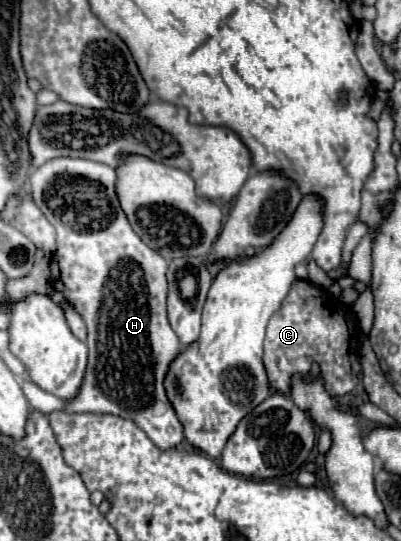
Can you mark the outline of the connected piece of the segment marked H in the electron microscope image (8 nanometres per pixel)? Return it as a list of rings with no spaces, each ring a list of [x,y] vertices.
[[[80,158],[48,160],[44,166],[36,168],[30,176],[30,196],[34,204],[42,210],[46,220],[50,220],[50,224],[56,228],[58,248],[50,264],[54,276],[54,288],[64,294],[64,298],[74,306],[74,310],[86,322],[88,328],[86,344],[90,354],[88,354],[84,384],[80,388],[80,394],[74,400],[64,402],[40,390],[36,384],[28,380],[22,384],[22,390],[30,406],[34,410],[42,410],[44,414],[50,414],[54,410],[68,410],[68,412],[114,414],[114,416],[134,420],[160,450],[170,450],[182,444],[184,428],[164,390],[164,378],[170,368],[170,360],[174,360],[174,356],[182,352],[182,344],[174,334],[174,330],[170,328],[168,312],[166,312],[168,262],[160,258],[158,252],[148,248],[130,228],[130,222],[126,220],[122,206],[118,204],[116,182],[118,182],[118,174],[112,166],[98,164],[92,160],[80,160]]]

